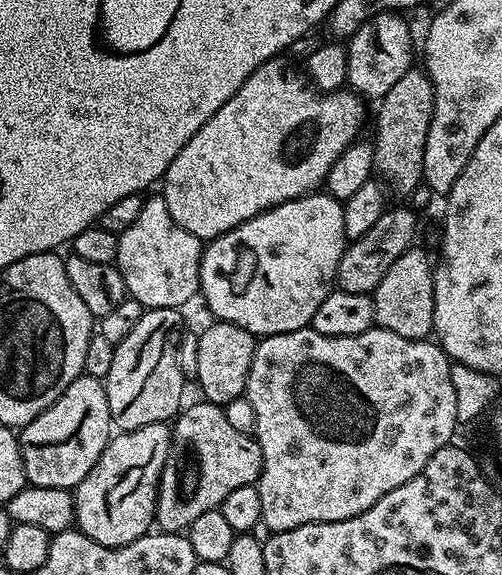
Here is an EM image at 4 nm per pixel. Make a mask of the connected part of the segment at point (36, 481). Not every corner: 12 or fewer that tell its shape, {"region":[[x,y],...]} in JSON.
{"region":[[80,376],[17,434],[32,486],[71,490],[113,437]]}

